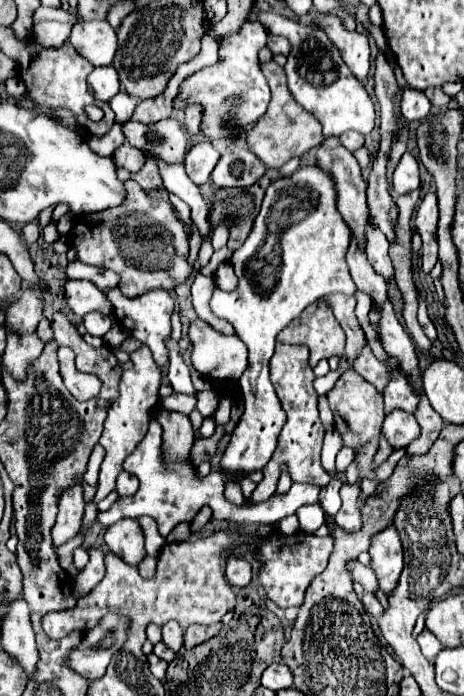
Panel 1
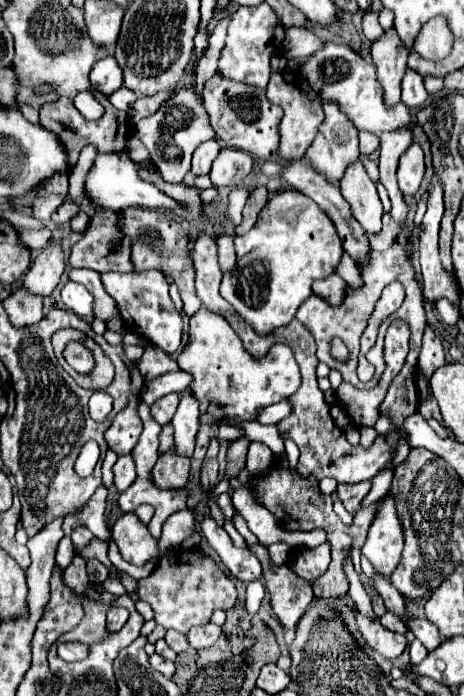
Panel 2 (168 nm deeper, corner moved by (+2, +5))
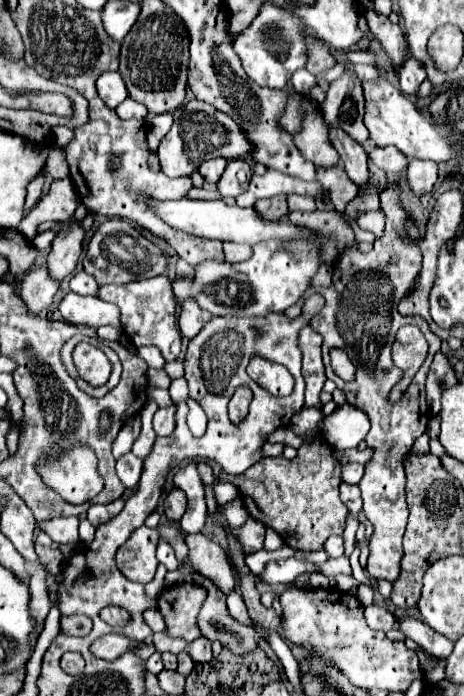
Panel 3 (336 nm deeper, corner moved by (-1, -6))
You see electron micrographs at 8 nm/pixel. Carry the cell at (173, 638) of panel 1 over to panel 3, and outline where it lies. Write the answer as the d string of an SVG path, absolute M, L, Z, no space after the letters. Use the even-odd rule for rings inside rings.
M180 651L178 653L178 673L182 673L182 675L188 675L190 671L192 671L192 667L194 667L194 661L192 661L192 657L186 653L186 651Z

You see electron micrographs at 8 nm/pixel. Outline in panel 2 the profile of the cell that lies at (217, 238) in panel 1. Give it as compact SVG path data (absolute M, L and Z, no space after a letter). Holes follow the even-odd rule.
M241 186L241 188L231 190L231 194L229 194L227 218L229 218L229 222L231 222L233 226L239 226L239 224L241 224L241 210L243 210L247 198L249 198L249 192L251 192L251 188Z

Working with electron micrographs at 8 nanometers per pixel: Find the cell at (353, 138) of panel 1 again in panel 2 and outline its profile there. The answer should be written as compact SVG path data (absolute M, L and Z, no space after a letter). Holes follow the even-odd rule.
M359 132L359 140L361 140L359 146L361 146L361 154L363 156L373 154L381 144L381 138L377 134L371 134L371 132Z

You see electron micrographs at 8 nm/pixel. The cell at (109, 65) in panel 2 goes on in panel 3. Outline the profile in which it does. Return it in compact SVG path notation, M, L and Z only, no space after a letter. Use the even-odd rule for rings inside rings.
M118 71L100 75L98 81L96 81L96 91L98 91L100 99L102 99L110 109L116 109L116 107L128 97L126 85L124 85L124 81L122 81L122 77L120 77Z

